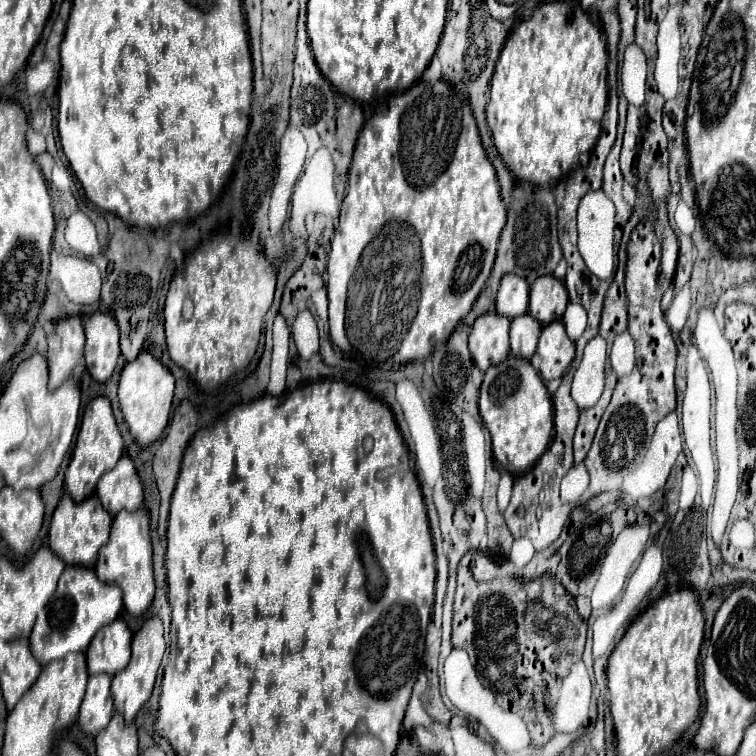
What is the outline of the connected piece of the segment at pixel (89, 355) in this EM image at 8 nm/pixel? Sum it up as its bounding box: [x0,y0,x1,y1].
[82,310,120,382]

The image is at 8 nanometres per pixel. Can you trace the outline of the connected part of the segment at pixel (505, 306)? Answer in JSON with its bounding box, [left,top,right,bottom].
[496,274,528,318]

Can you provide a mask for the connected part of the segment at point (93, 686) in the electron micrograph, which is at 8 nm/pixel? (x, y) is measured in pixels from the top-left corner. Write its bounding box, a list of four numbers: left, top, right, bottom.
[78,674,114,734]

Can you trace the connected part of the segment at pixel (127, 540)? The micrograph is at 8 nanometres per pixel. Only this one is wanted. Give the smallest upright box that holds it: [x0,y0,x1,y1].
[94,508,156,616]

